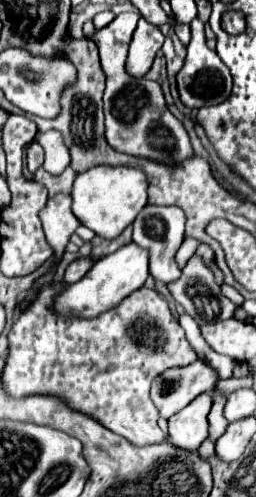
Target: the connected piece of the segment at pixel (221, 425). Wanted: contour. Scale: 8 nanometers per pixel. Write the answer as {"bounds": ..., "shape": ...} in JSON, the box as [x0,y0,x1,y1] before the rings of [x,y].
{"bounds":[208,394,228,442],"shape":[[[214,394],[214,404],[212,404],[212,410],[210,410],[210,414],[208,414],[208,422],[210,422],[210,436],[208,436],[208,438],[210,438],[212,442],[216,442],[216,440],[224,434],[224,430],[226,430],[226,426],[228,426],[228,422],[226,422],[224,416],[222,416],[224,402],[226,402],[224,396]]]}

